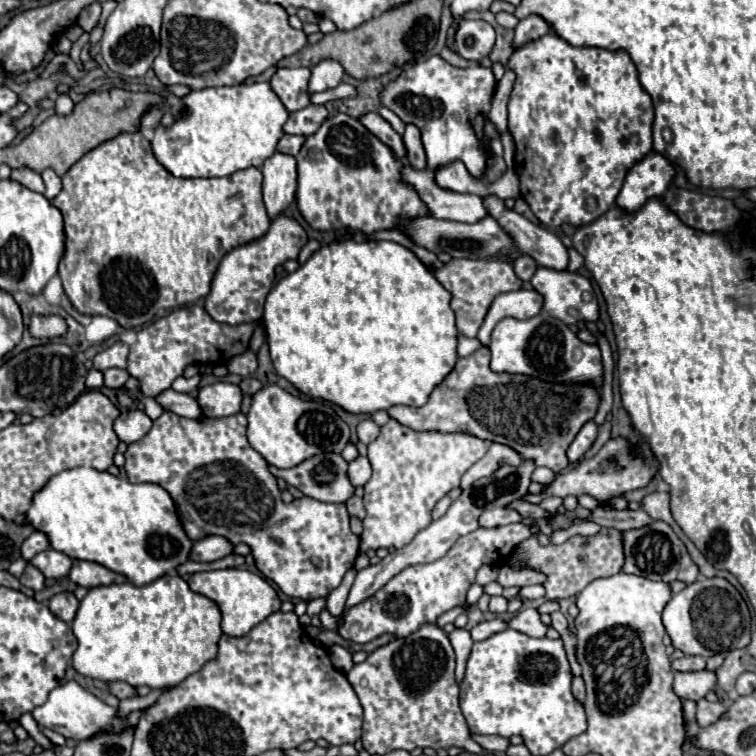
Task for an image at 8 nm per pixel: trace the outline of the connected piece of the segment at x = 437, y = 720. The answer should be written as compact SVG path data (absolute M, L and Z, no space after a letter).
M424 625L416 633L408 635L406 639L394 639L382 647L378 647L374 653L368 655L364 663L354 665L346 673L350 685L354 687L360 705L364 709L364 725L362 725L362 743L364 749L374 755L386 755L394 749L406 749L412 751L414 747L432 747L432 749L448 749L452 745L458 745L470 753L482 753L484 749L470 739L470 729L466 725L466 719L460 711L458 701L458 683L454 679L454 649L450 645L448 635L436 625Z

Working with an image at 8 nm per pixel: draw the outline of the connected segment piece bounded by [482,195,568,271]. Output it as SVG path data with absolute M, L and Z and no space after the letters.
M486 195L482 201L488 209L488 215L496 217L496 221L508 229L508 235L512 241L516 241L516 247L522 253L534 257L540 267L554 271L564 271L568 267L568 251L554 233L540 225L534 225L514 209L508 209L496 195Z

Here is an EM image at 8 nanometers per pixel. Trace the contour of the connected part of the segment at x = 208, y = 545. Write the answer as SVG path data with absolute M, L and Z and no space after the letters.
M210 535L210 537L204 537L202 541L194 543L190 559L202 561L202 563L212 563L212 561L218 561L218 559L230 555L232 551L234 551L234 545L226 537Z

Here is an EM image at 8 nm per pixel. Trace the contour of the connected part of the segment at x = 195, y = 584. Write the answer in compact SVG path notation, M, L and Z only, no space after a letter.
M242 568L216 569L216 571L204 571L194 573L188 581L190 589L194 593L200 593L214 603L218 603L222 613L222 631L232 637L246 635L254 625L264 621L268 615L280 611L280 597L274 591L274 587L260 575L254 575Z

